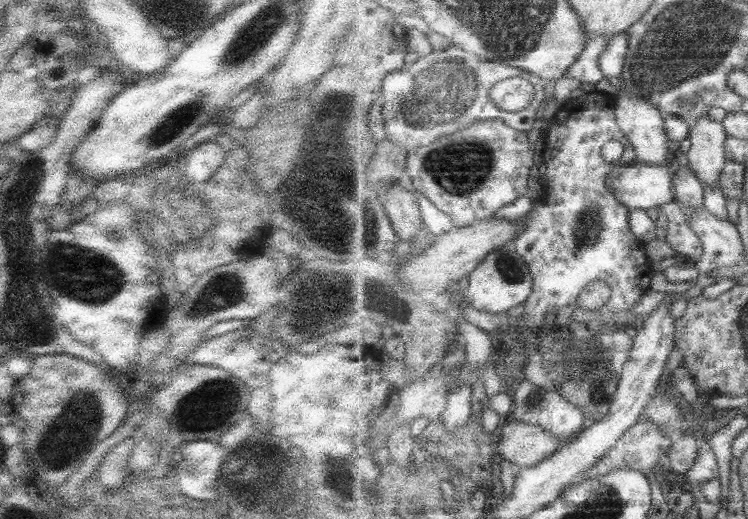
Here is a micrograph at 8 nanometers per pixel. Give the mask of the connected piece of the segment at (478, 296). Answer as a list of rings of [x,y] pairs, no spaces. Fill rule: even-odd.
[[[510,241],[502,248],[488,255],[484,262],[469,275],[469,285],[464,291],[471,307],[491,314],[508,314],[509,310],[527,303],[535,292],[535,276],[526,259],[517,250],[516,243]]]

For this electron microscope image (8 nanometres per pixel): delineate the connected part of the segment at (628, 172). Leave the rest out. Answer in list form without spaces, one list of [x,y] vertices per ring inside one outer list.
[[[640,162],[617,169],[610,176],[611,190],[616,199],[632,211],[660,209],[674,204],[677,199],[674,181],[674,166],[653,166]]]

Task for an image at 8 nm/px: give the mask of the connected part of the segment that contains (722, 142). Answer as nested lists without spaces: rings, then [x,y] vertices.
[[[709,115],[702,117],[698,123],[691,125],[691,150],[688,152],[688,164],[698,174],[704,185],[719,184],[720,178],[726,169],[729,157],[727,156],[727,140],[729,134],[725,124],[712,120]]]

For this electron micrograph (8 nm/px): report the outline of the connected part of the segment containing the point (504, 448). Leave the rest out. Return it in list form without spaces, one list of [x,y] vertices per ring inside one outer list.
[[[506,420],[497,438],[497,453],[522,469],[539,465],[561,447],[554,432],[526,420]]]

